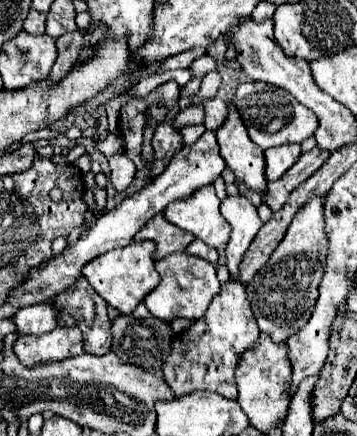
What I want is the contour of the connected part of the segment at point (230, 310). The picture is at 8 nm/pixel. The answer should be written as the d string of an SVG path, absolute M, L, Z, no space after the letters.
M226 282L220 286L220 292L210 302L206 314L194 322L194 326L180 336L176 334L172 344L172 354L164 362L164 380L178 396L190 394L194 390L212 390L220 396L236 400L236 378L238 360L246 350L258 346L260 330L256 326L250 302L246 298L244 286L240 282Z

